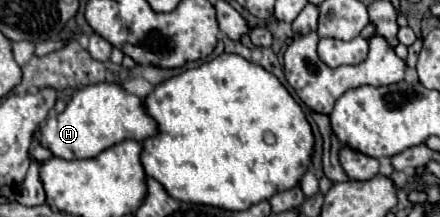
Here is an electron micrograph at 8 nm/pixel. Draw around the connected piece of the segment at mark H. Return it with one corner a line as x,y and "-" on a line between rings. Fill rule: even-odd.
91,84
75,92
61,114
51,114
45,124
41,124
33,138
39,140
41,146
49,148
53,156
75,160
75,158
95,158
99,152
111,148
123,140
143,142
145,138
155,134
155,120
145,114
143,100
125,92
119,84

